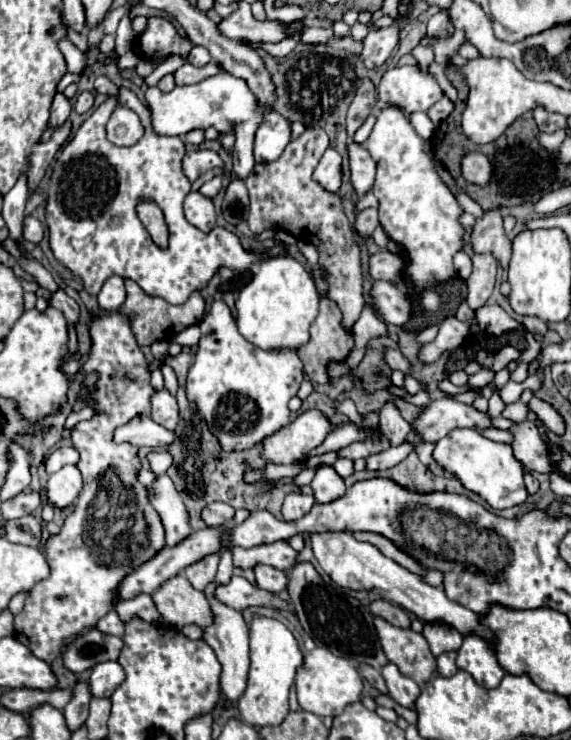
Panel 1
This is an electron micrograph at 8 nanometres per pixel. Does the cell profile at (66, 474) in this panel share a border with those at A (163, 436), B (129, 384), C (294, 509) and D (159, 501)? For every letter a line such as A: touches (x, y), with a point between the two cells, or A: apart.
A: apart
B: touches (81, 487)
C: apart
D: apart

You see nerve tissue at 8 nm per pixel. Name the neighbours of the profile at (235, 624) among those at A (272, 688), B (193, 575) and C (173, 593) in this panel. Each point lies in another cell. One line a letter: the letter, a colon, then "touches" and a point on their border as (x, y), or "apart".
A: touches (248, 666)
B: touches (208, 584)
C: touches (211, 609)

